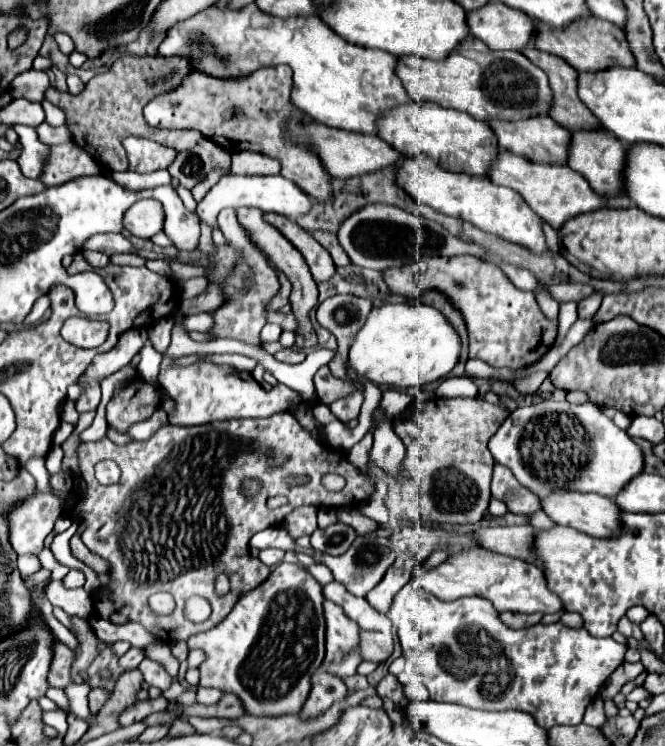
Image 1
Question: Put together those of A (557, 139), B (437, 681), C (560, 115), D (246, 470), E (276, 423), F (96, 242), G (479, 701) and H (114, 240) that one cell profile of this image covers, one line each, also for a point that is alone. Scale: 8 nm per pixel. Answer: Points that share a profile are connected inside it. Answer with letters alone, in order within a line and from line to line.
A
B G
C
D E
F H

